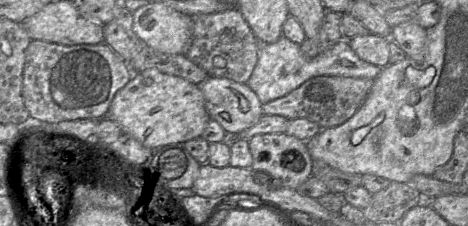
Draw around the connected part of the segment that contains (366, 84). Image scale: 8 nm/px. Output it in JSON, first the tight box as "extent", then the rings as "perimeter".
{"extent":[262,76,373,129],"perimeter":[[[340,76],[313,77],[287,95],[262,104],[262,113],[280,115],[288,120],[305,118],[317,123],[321,129],[336,127],[359,109],[372,88],[373,80]]]}

